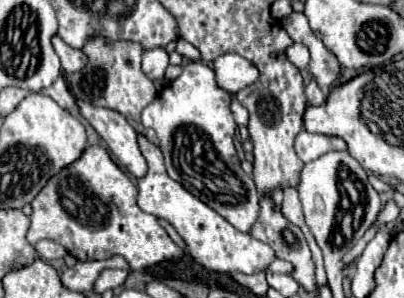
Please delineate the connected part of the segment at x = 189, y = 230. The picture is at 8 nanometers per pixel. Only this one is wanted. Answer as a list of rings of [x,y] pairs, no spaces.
[[[139,137],[139,147],[143,157],[147,159],[149,171],[143,179],[139,179],[139,207],[145,213],[155,215],[157,219],[169,221],[175,231],[183,237],[189,255],[201,263],[209,271],[219,271],[219,273],[231,273],[231,271],[241,271],[241,273],[259,273],[265,271],[273,259],[275,251],[263,241],[257,241],[249,233],[237,231],[227,219],[223,219],[219,213],[215,213],[211,207],[207,207],[203,201],[193,197],[183,185],[173,181],[163,165],[163,153],[159,147],[155,147],[151,141],[145,137]]]

